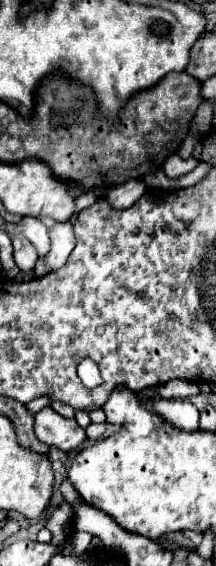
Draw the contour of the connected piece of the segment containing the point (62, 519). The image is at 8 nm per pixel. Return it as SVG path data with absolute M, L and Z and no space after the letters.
M61 504L55 512L53 512L53 516L47 520L47 528L51 530L51 534L53 534L53 540L51 540L51 544L57 544L59 548L63 546L63 542L67 540L67 536L71 534L71 508L69 508L69 504Z

